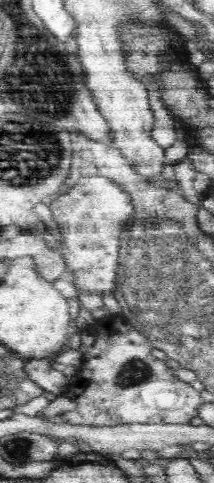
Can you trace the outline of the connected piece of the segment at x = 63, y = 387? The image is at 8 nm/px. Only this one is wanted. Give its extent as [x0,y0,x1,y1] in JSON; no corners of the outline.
[25,341,71,397]

